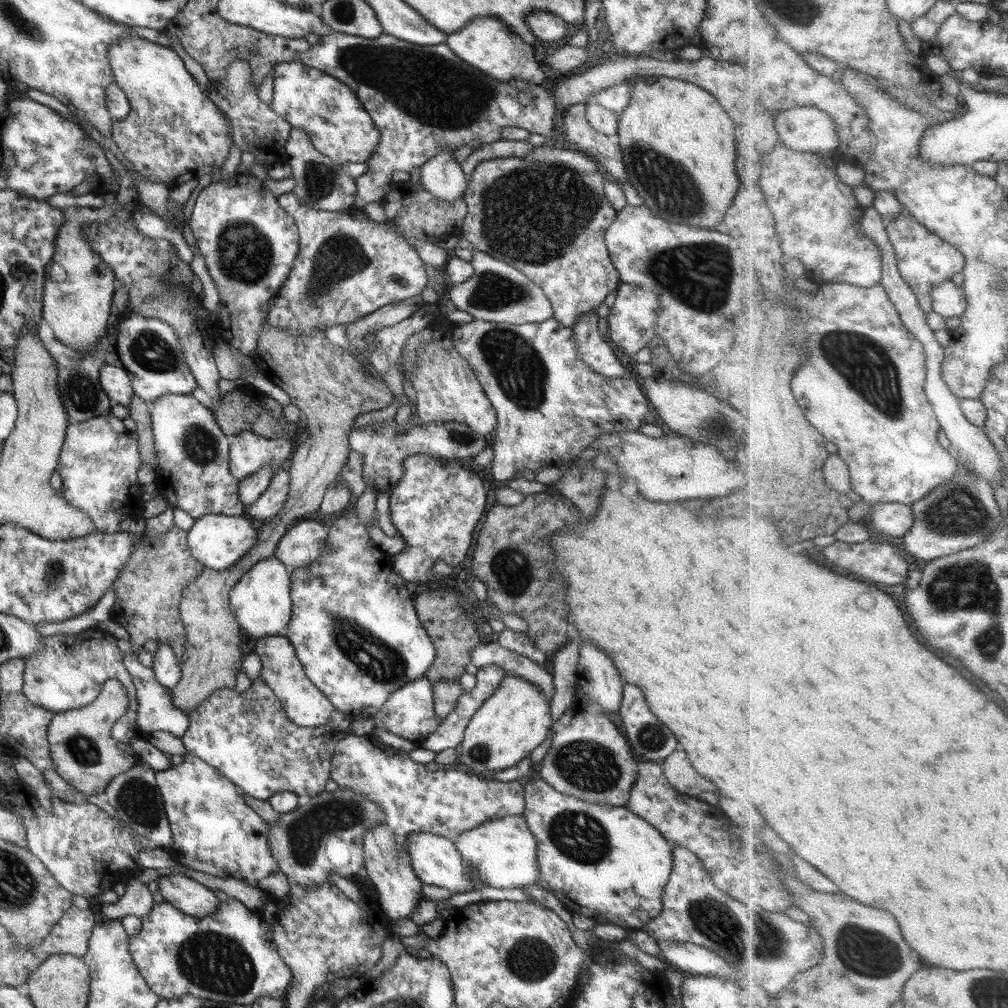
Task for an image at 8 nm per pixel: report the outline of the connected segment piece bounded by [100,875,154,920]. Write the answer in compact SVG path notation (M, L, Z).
M134 875L126 879L125 894L120 896L116 903L105 903L100 906L100 912L104 912L112 920L121 919L128 915L134 915L141 919L150 913L154 906L152 892L147 884L141 882Z

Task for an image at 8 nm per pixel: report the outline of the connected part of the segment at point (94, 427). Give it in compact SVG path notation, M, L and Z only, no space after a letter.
M107 413L98 417L90 418L89 421L69 423L66 428L66 440L61 448L56 473L63 481L60 490L62 497L74 507L86 512L92 517L94 527L102 533L116 533L120 531L120 523L128 516L142 518L145 502L141 496L143 489L138 482L138 470L142 466L141 456L138 448L137 434L128 430L122 419Z

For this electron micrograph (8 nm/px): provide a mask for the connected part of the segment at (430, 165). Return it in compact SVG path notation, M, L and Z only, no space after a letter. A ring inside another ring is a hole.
M442 147L434 157L420 166L420 184L440 202L453 202L463 197L468 184L461 163L454 157L452 147Z

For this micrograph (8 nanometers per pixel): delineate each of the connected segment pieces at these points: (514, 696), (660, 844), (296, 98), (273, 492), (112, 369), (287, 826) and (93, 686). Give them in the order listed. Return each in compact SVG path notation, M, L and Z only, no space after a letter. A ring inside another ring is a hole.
M509 675L504 678L502 685L497 688L486 700L486 703L474 714L464 733L464 740L458 747L457 764L462 769L474 775L488 778L498 770L506 770L518 765L520 760L530 757L530 754L540 747L548 738L553 721L550 715L549 702L539 691L538 687L533 686L524 678Z
M529 777L524 781L524 800L525 809L523 812L523 818L526 818L530 833L532 833L532 835L536 837L536 841L538 841L536 855L538 855L538 863L540 863L540 880L538 880L539 888L543 888L543 890L552 893L552 895L558 898L558 900L560 900L560 902L564 904L564 907L570 912L580 912L580 914L584 914L588 916L588 918L594 919L597 923L616 924L616 926L621 926L627 930L642 929L649 920L656 918L659 912L662 912L662 894L664 892L664 887L670 878L673 866L672 843L666 840L666 838L664 838L654 826L651 826L646 820L640 818L640 816L633 814L633 812L627 807L594 804L580 800L579 798L574 798L567 794L562 794L556 789L553 789L552 786L546 783L542 778L535 779Z
M297 60L274 62L273 75L270 107L292 127L304 130L318 152L341 167L348 162L366 162L374 154L380 142L380 130L348 85Z
M280 468L273 476L266 492L245 508L244 515L258 524L272 520L286 504L290 489L290 475Z
M102 365L99 370L99 381L110 400L127 407L137 393L132 384L132 375L119 366Z
M348 787L303 796L299 800L296 810L281 814L275 824L266 822L268 844L279 870L286 875L288 882L304 887L326 882L331 873L354 881L363 871L364 834L385 823L382 807Z
M102 626L88 628L80 634L54 634L42 638L42 648L32 656L22 658L23 694L34 705L40 705L53 714L60 714L94 703L101 694L103 685L110 679L116 679L127 688L129 705L126 713L111 729L112 738L129 744L133 738L142 735L136 723L139 706L131 674L123 663L117 642L118 639L106 632Z

